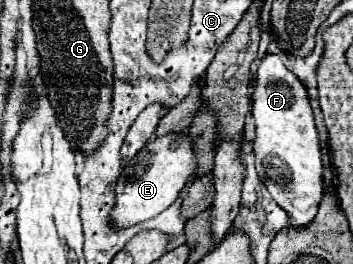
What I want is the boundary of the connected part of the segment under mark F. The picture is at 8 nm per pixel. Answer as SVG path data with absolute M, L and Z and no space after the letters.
M277 54L261 58L257 68L257 84L253 96L253 116L257 134L253 140L255 166L263 184L275 202L293 220L291 226L307 226L317 214L323 198L323 162L321 144L315 128L315 116L307 86L285 68Z

